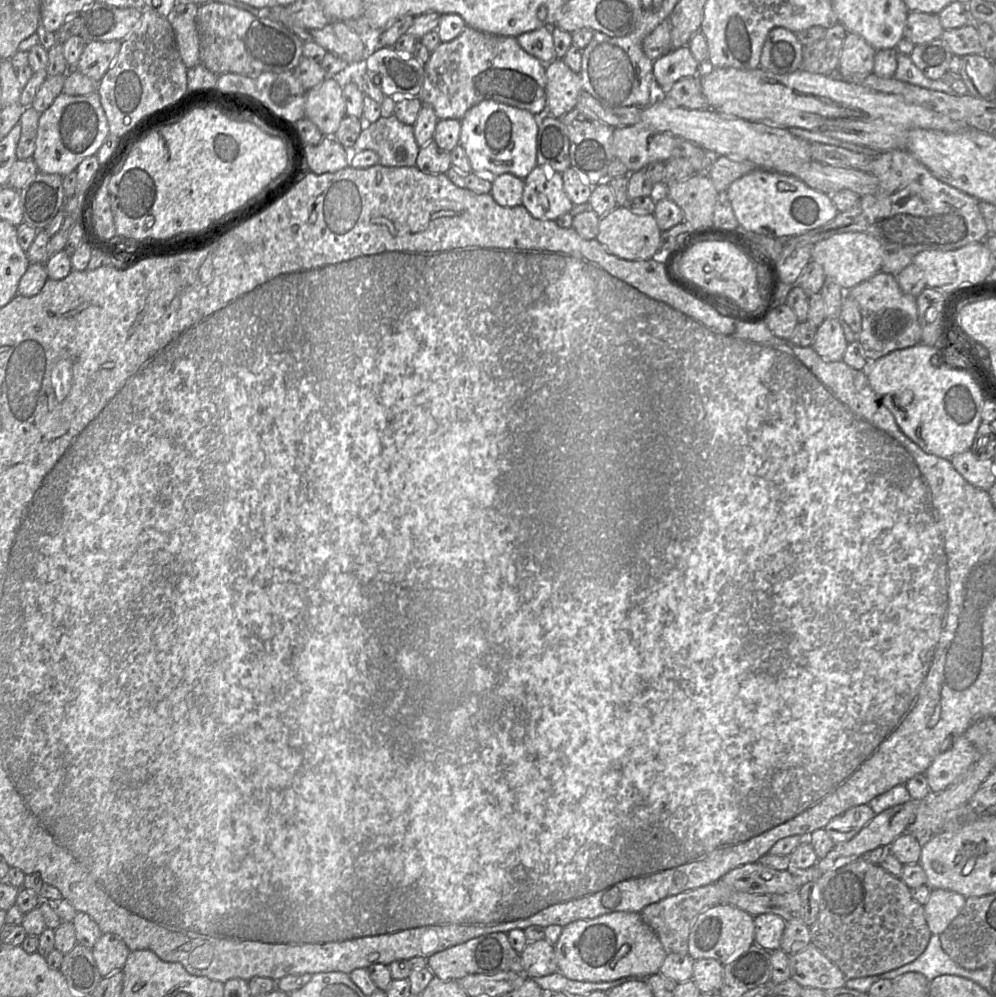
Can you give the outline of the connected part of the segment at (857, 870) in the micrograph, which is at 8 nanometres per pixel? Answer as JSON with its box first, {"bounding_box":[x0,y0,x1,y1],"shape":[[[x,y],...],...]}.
{"bounding_box":[809,859,932,980],"shape":[[[858,859],[839,869],[820,875],[819,914],[809,926],[810,943],[814,944],[844,974],[846,980],[879,975],[913,962],[926,949],[932,935],[924,906],[911,896],[910,888],[878,864]]]}

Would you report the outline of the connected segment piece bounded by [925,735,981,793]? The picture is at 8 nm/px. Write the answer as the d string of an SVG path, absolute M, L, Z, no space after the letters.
M965 735L954 738L925 772L930 793L940 793L948 788L980 755Z

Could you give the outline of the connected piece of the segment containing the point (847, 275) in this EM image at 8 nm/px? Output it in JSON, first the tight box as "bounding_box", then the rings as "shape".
{"bounding_box":[811,232,886,291],"shape":[[[861,232],[836,234],[811,246],[811,260],[822,266],[825,279],[831,279],[844,291],[850,291],[880,272],[886,254],[876,238]]]}

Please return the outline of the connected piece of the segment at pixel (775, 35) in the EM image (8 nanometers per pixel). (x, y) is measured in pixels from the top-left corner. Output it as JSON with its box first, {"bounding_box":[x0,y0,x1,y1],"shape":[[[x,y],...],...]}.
{"bounding_box":[759,27,803,74],"shape":[[[783,27],[769,31],[762,47],[759,67],[776,74],[788,74],[802,68],[803,45],[796,34]]]}

